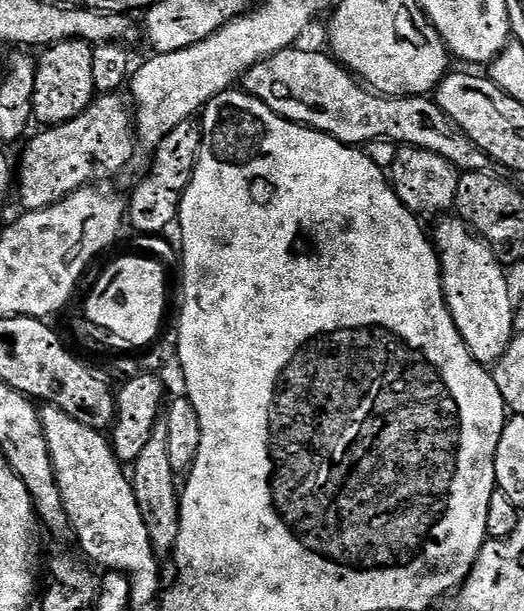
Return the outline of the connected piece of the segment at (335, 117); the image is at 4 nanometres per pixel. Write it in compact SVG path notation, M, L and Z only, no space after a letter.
M303 46L285 48L268 58L264 58L259 64L245 72L240 81L241 91L249 96L255 96L257 100L265 104L277 116L283 116L285 120L291 120L294 124L303 124L306 128L314 128L318 132L328 134L336 138L341 144L351 146L365 146L374 140L391 140L399 146L423 148L432 150L432 154L440 154L440 158L448 158L452 166L456 166L459 173L485 172L491 167L492 161L472 138L468 138L454 125L440 110L440 106L426 96L384 96L369 87L363 86L347 69L343 68L333 55L322 52L309 52Z

